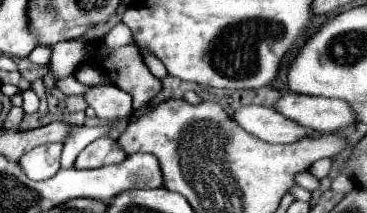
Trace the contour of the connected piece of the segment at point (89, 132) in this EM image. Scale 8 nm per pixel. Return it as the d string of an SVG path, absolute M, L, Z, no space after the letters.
M112 125L97 127L77 126L69 131L67 139L63 141L63 153L61 153L61 167L73 167L75 157L94 140L107 136Z

